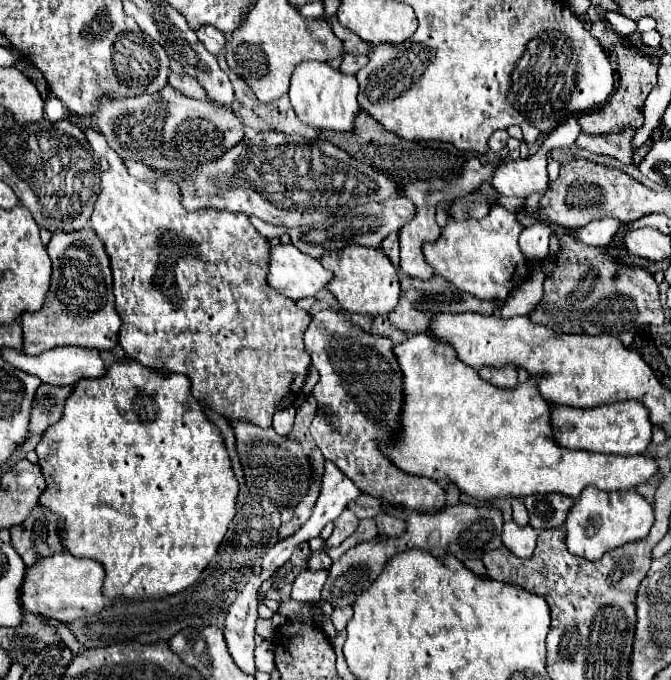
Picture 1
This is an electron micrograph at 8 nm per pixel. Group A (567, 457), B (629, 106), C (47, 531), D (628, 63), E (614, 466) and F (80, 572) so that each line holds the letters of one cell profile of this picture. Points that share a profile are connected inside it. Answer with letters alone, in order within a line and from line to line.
A E
B D
C
F

